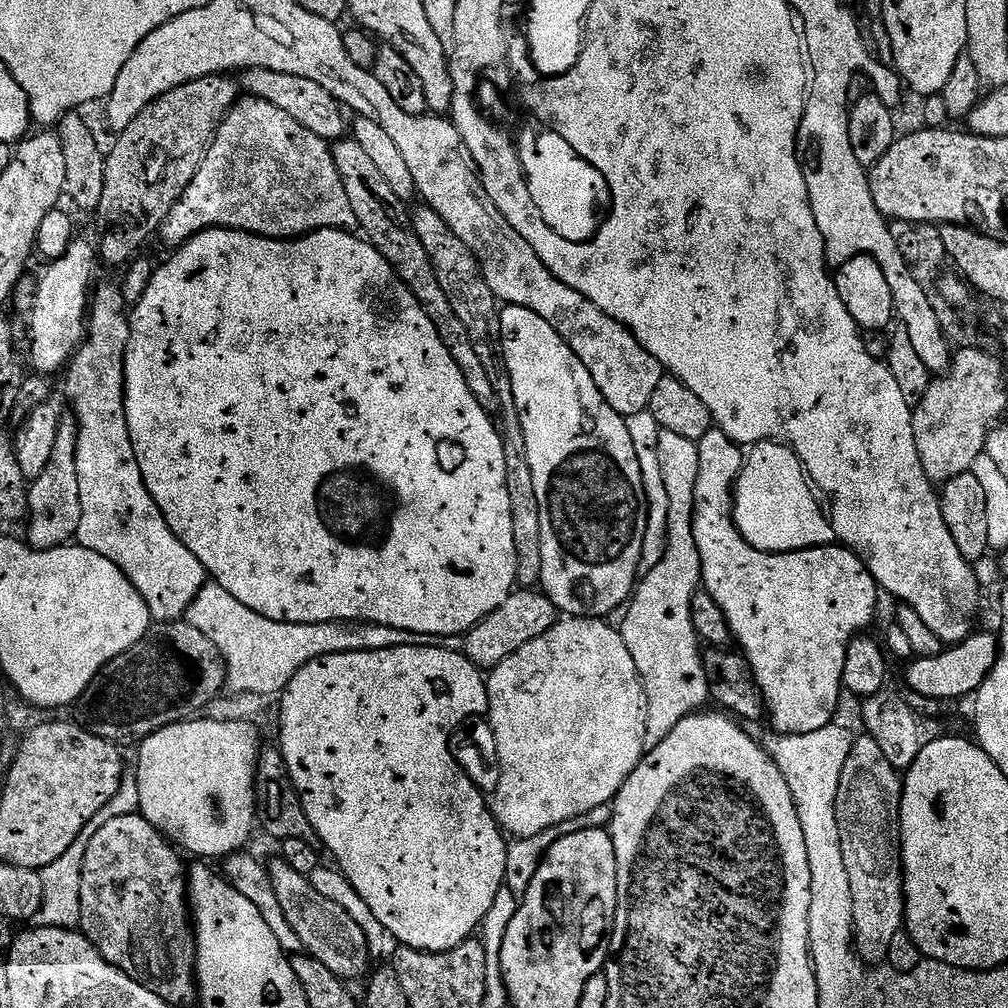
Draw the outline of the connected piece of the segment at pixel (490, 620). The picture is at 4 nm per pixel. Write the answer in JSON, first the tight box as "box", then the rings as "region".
{"box":[464,590,558,670],"region":[[[516,590],[502,602],[498,610],[494,610],[485,620],[478,622],[465,635],[466,648],[464,655],[470,663],[481,670],[496,668],[510,658],[526,642],[534,642],[546,630],[554,627],[558,619],[558,609],[552,605],[550,598],[540,590]]]}

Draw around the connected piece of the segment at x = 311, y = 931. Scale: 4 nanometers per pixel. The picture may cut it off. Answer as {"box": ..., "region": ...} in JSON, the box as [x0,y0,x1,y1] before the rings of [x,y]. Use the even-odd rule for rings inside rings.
{"box":[267,858,370,982],"region":[[[276,858],[273,864],[269,863],[267,870],[282,911],[286,914],[286,920],[301,939],[303,949],[318,962],[322,962],[326,970],[330,970],[345,981],[353,982],[352,980],[364,975],[367,977],[370,972],[370,967],[368,968],[370,945],[364,928],[358,926],[338,903],[332,902],[324,894],[318,894],[309,877],[298,874],[298,870],[294,870],[294,866],[290,866],[282,858]]]}

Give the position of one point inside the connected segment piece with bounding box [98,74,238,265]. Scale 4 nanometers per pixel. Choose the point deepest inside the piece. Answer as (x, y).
(147, 171)

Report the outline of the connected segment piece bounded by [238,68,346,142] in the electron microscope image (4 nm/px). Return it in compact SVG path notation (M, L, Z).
M246 68L239 73L238 84L244 88L249 97L270 102L270 106L278 106L278 110L286 110L294 122L306 126L318 138L335 142L343 140L346 136L346 120L344 124L345 109L330 94L318 86L318 82L310 82L310 78L298 78L298 74L278 74L278 70L262 70L261 68Z

